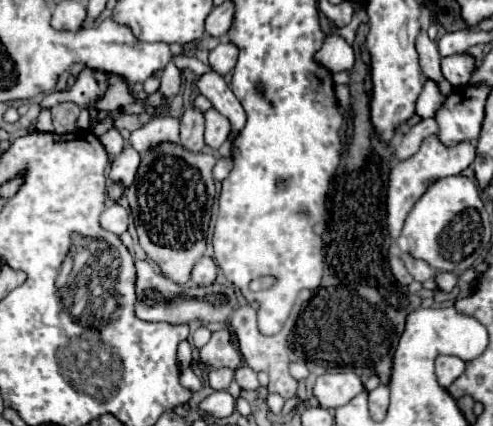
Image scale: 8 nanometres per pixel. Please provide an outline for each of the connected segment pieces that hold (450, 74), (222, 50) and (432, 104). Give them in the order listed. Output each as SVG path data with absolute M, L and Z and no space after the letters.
M457 53L451 57L443 57L441 71L443 71L443 77L453 87L463 87L471 81L471 75L475 71L475 59L469 53Z
M223 41L223 43L217 45L215 49L211 49L211 53L209 53L209 63L211 63L211 67L213 67L219 75L227 75L227 73L235 67L235 63L237 63L237 53L239 53L239 49L237 49L233 43Z
M425 81L423 85L423 91L417 99L417 115L421 119L427 119L427 117L433 117L435 111L441 107L443 99L441 99L441 93L437 89L437 85L433 81Z

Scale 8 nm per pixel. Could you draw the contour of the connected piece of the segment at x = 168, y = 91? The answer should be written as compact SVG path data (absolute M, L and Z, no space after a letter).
M169 63L163 71L161 71L161 87L159 91L165 95L165 97L173 97L177 95L179 91L179 85L181 85L181 71L177 69L175 63Z

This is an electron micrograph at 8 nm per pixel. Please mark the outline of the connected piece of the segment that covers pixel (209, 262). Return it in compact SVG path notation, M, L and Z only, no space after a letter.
M203 257L197 261L197 265L193 267L193 273L191 273L191 279L197 283L197 285L211 285L217 277L217 265L213 259L209 257Z

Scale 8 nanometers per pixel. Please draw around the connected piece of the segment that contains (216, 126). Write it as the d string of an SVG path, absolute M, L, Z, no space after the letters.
M209 109L205 113L205 121L207 121L207 129L205 129L205 143L213 149L219 149L219 145L223 141L227 141L229 133L231 133L231 125L229 119L223 117L217 109Z

